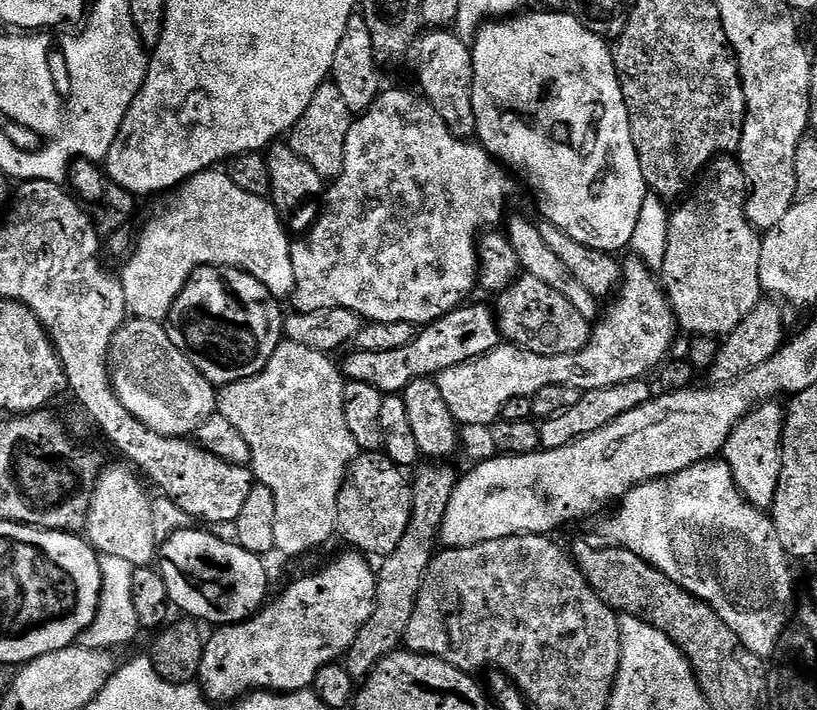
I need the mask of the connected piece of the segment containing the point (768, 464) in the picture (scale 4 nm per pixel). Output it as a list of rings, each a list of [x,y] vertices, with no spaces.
[[[769,402],[760,405],[756,411],[742,418],[728,435],[722,449],[722,457],[728,465],[727,471],[733,478],[740,495],[756,509],[766,510],[775,499],[776,487],[780,481],[782,467],[782,437],[784,434],[784,417],[786,415],[779,403]]]

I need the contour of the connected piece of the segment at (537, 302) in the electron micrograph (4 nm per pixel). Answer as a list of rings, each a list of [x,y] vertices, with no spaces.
[[[520,278],[515,283],[509,285],[504,292],[498,296],[496,306],[494,305],[494,319],[501,337],[504,336],[509,345],[517,349],[525,348],[525,353],[536,358],[567,358],[580,352],[588,344],[590,335],[590,324],[575,311],[574,308],[560,296],[556,295],[546,285],[531,278]]]

